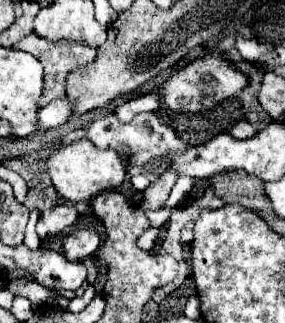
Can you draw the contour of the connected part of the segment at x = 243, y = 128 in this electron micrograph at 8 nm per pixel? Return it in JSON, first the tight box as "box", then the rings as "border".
{"box":[231,120,255,138],"border":[[[241,120],[241,122],[237,122],[237,124],[231,128],[231,134],[233,134],[235,138],[249,138],[249,136],[255,134],[255,130],[253,130],[253,126],[251,126],[247,120]]]}

